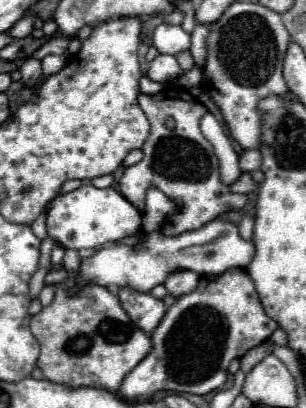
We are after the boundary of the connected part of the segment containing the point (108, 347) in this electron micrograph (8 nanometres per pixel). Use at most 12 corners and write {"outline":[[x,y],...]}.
{"outline":[[74,286],[32,316],[44,378],[116,392],[152,350],[118,296]]}

